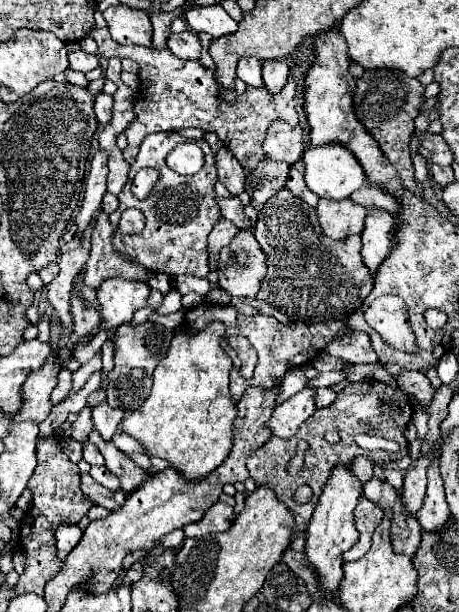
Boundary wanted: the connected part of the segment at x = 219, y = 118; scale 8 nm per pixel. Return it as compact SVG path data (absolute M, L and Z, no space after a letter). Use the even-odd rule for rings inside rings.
M107 27L103 29L91 29L89 37L93 37L99 45L99 55L109 59L111 55L117 57L131 57L139 63L139 95L135 101L135 119L125 129L127 135L127 149L123 157L133 163L135 155L139 151L141 141L149 133L157 131L177 131L181 127L199 127L203 131L217 133L219 139L225 143L225 147L239 159L259 159L261 157L261 141L265 139L265 131L273 119L285 119L289 123L299 121L299 113L303 113L305 107L305 75L301 77L289 77L285 87L279 93L269 93L265 87L247 87L243 95L235 99L235 103L225 103L215 91L215 85L211 83L211 71L203 67L199 61L183 61L175 57L169 49L149 49L141 45L117 45L117 41L111 39L111 33Z

